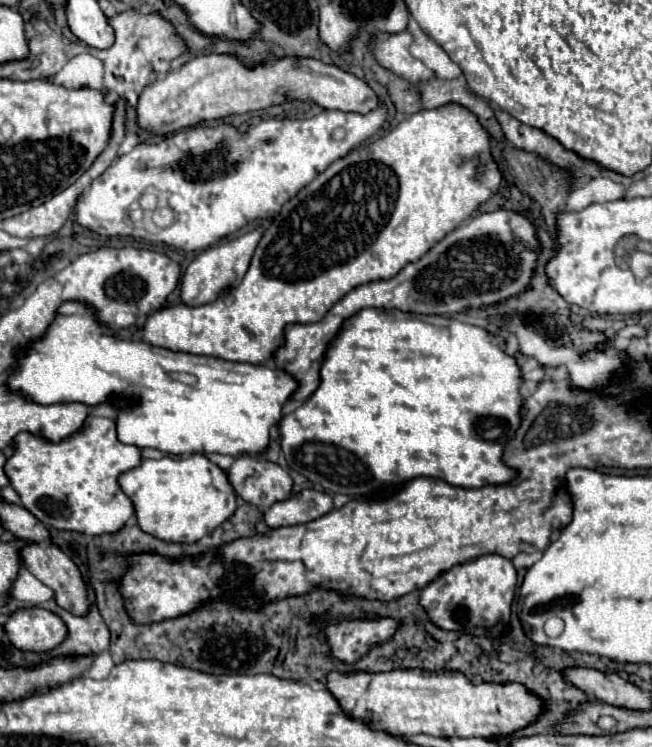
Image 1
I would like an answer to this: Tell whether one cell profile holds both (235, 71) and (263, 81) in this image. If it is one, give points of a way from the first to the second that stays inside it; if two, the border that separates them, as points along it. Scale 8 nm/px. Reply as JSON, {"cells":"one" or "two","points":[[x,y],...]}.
{"cells":"one","points":[[248,83]]}

